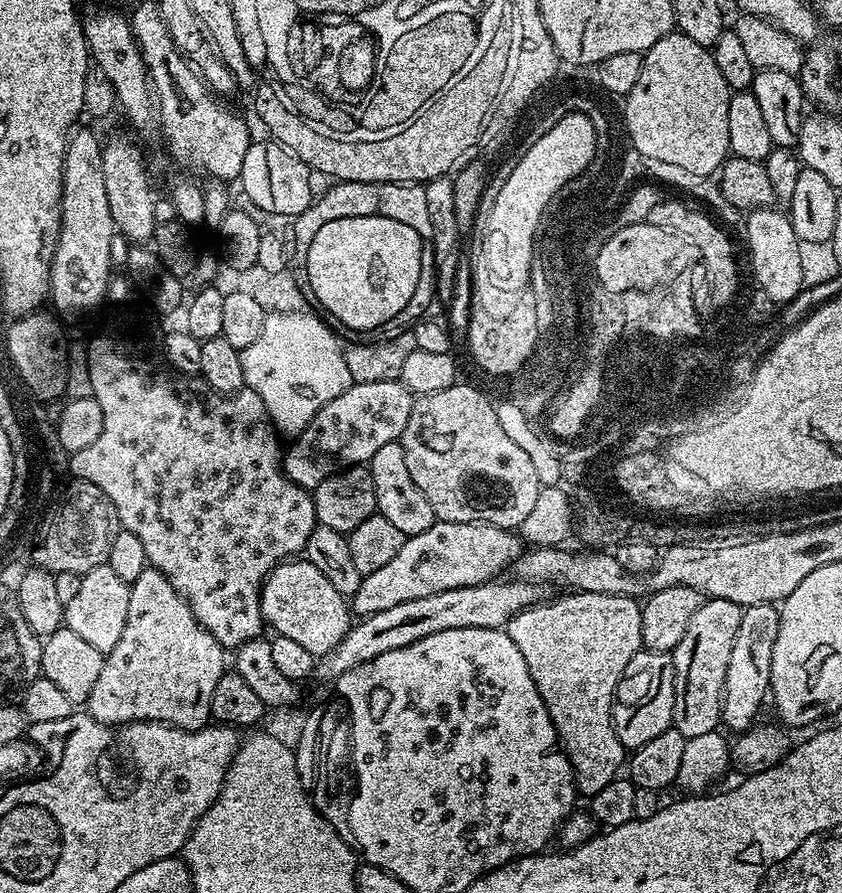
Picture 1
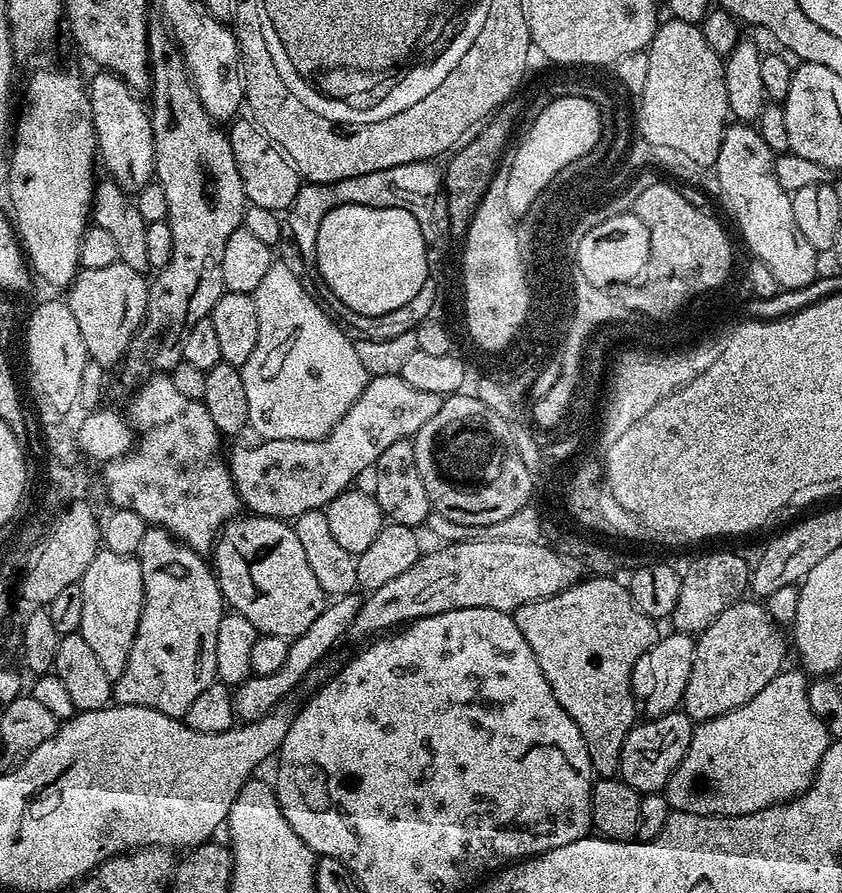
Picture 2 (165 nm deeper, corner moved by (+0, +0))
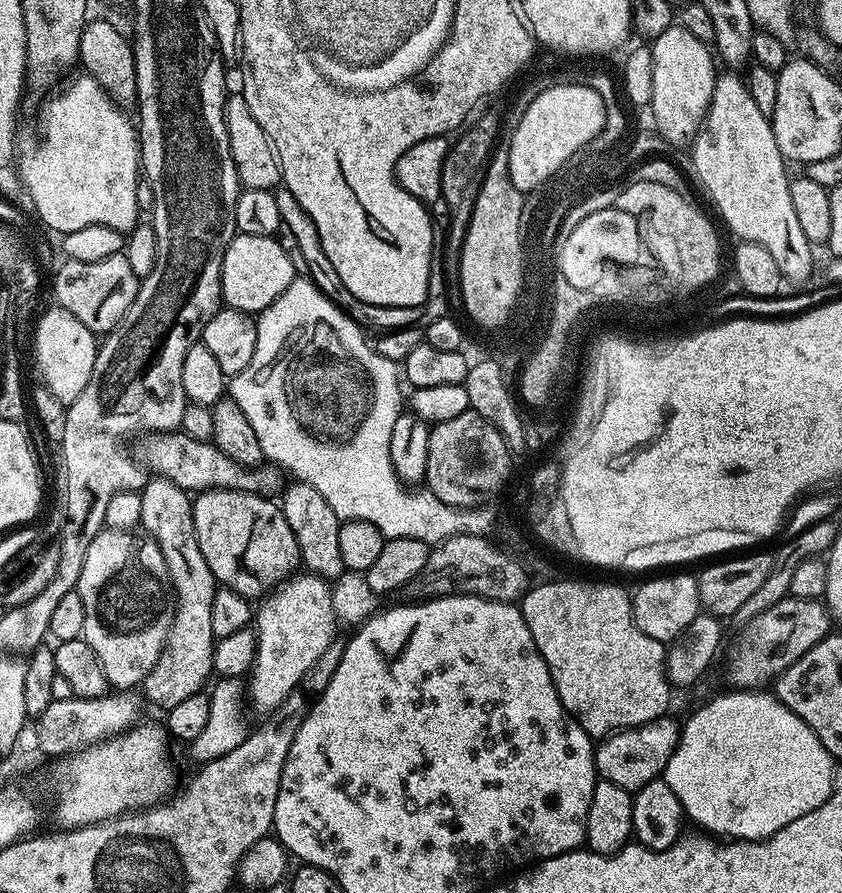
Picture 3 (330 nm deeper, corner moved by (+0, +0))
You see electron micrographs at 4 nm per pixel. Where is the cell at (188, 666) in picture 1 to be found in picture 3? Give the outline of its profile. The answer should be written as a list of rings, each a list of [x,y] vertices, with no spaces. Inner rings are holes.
[[[156,474],[153,477],[139,491],[142,498],[139,527],[145,528],[143,531],[156,541],[158,550],[162,550],[162,558],[166,558],[167,579],[174,593],[176,613],[170,626],[168,645],[154,670],[150,670],[150,674],[144,679],[142,691],[161,710],[167,710],[201,691],[208,676],[213,675],[214,637],[210,630],[210,602],[214,602],[218,585],[214,574],[210,574],[210,566],[206,566],[206,558],[202,558],[202,550],[198,550],[192,517],[193,497],[168,480],[167,476]]]

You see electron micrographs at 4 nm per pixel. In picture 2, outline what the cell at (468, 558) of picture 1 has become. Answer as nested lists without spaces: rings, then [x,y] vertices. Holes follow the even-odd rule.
[[[353,594],[350,596],[338,596],[331,602],[325,603],[322,614],[314,618],[314,623],[306,629],[306,634],[297,636],[288,645],[288,657],[286,662],[282,662],[279,670],[274,670],[274,674],[265,676],[251,675],[235,689],[234,699],[236,702],[236,714],[241,721],[247,722],[257,720],[269,715],[272,709],[279,705],[280,701],[289,697],[290,693],[304,678],[309,677],[312,669],[325,659],[324,655],[339,642],[348,636],[350,626],[360,609],[361,597]]]

